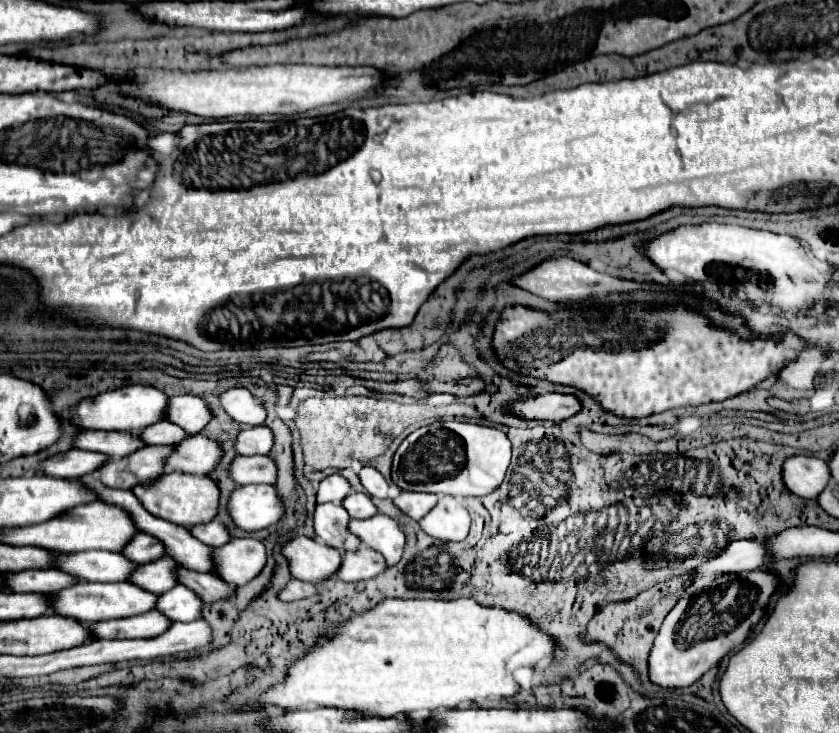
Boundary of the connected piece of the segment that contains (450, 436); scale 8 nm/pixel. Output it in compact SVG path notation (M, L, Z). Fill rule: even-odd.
M437 421L409 433L393 455L391 479L403 491L425 491L437 495L489 495L495 491L511 461L511 441L501 429L461 423Z

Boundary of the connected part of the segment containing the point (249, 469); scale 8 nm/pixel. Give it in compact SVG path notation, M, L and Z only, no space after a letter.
M267 455L255 457L235 457L229 465L229 477L237 485L249 483L275 483L275 463Z

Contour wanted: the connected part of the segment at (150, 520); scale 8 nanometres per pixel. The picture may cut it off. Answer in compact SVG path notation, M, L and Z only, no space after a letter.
M87 473L87 475L79 477L79 483L83 483L85 487L89 487L91 491L95 491L97 497L99 497L103 503L115 505L115 507L123 509L123 511L131 517L133 525L135 525L141 533L147 533L147 535L159 539L159 541L163 543L163 547L165 547L165 555L167 555L167 557L173 557L179 565L191 567L193 571L203 571L203 573L211 573L211 571L213 571L213 563L211 563L211 547L207 547L205 543L199 543L195 537L187 535L187 529L185 529L185 527L175 525L175 523L169 523L169 521L159 519L159 517L151 515L149 511L145 511L145 507L135 499L135 495L133 495L131 491L119 491L119 489L105 487L105 485L99 481L99 477L93 475L93 473Z

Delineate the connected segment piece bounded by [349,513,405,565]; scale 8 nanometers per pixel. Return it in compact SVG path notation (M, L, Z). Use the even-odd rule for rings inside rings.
M373 515L371 519L349 519L349 531L367 547L381 553L387 565L395 565L405 547L405 535L399 525L387 515Z

